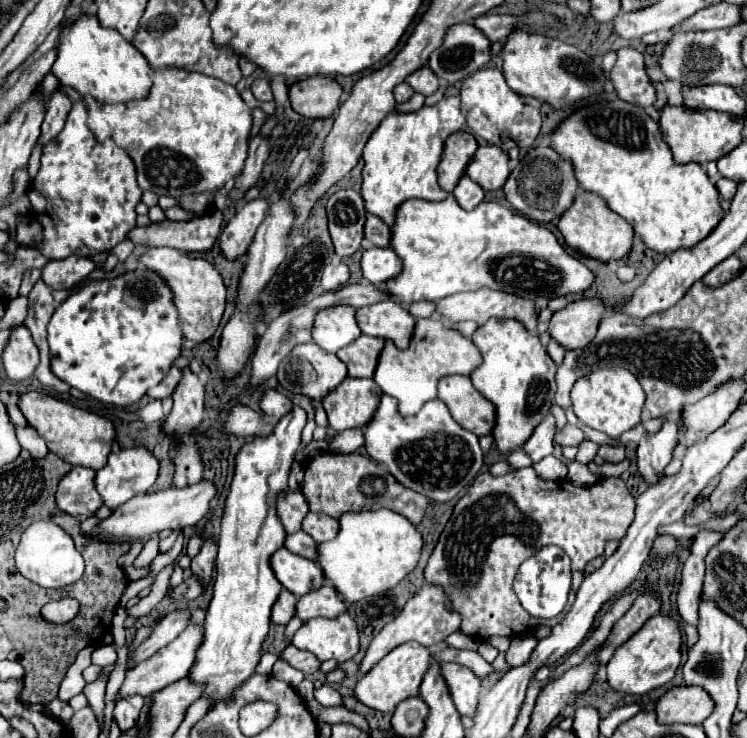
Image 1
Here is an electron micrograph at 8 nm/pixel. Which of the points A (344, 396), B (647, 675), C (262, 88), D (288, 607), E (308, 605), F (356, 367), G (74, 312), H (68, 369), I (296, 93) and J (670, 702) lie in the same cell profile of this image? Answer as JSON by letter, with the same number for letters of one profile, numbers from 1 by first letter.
{"A":1,"B":2,"C":3,"D":4,"E":5,"F":6,"G":7,"H":7,"I":8,"J":9}

